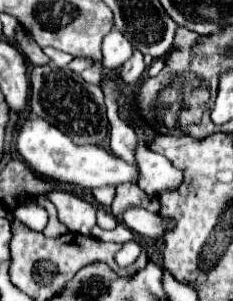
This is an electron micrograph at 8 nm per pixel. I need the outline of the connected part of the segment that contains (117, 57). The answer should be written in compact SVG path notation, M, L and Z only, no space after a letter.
M113 29L105 39L103 39L103 67L109 71L121 69L121 65L133 55L131 43L117 31Z

